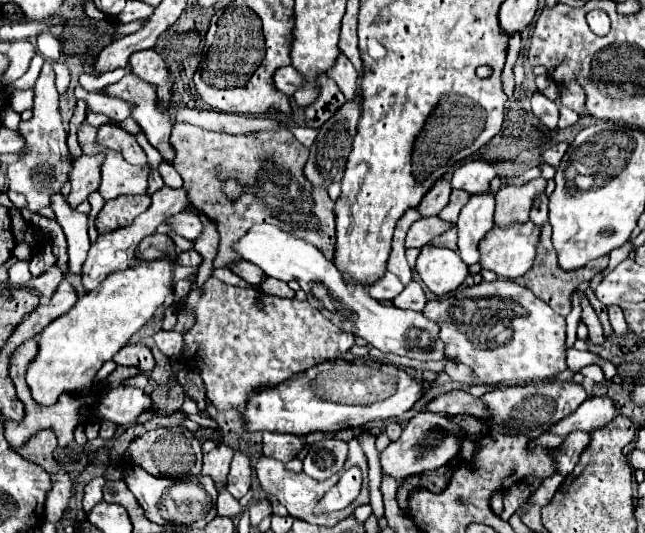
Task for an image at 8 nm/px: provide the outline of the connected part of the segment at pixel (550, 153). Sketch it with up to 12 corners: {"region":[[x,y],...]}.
{"region":[[556,143],[544,151],[544,163],[558,167],[568,143]]}

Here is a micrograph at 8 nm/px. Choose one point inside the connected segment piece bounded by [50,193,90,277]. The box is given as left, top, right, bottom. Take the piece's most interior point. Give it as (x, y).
(75, 225)

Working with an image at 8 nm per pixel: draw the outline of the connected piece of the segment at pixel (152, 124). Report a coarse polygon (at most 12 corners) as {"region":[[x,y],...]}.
{"region":[[134,73],[106,87],[132,101],[132,117],[146,139],[172,163],[172,119],[158,109],[156,85]]}

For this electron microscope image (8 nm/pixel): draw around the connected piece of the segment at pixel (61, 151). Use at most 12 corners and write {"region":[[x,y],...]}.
{"region":[[52,63],[34,87],[34,117],[8,189],[28,209],[50,205],[72,159],[58,113]]}

